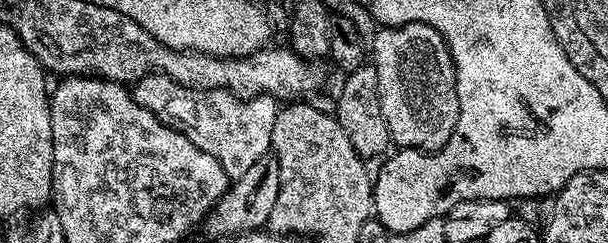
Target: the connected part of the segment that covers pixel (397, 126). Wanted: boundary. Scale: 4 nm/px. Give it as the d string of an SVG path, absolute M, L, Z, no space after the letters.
M404 23L402 27L384 26L376 30L373 40L373 66L377 73L377 85L381 97L381 113L385 113L385 121L391 130L391 141L399 149L418 149L424 153L438 151L451 140L451 134L455 132L457 117L459 116L459 98L457 97L457 81L455 80L455 63L451 59L451 51L447 48L446 41L427 23Z

